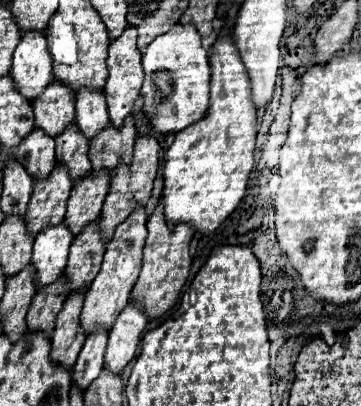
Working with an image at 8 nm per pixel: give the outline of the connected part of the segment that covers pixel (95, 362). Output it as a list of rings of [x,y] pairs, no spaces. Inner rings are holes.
[[[96,330],[86,338],[86,344],[72,368],[72,384],[80,390],[86,390],[104,368],[104,352],[106,352],[108,334],[104,330]]]

